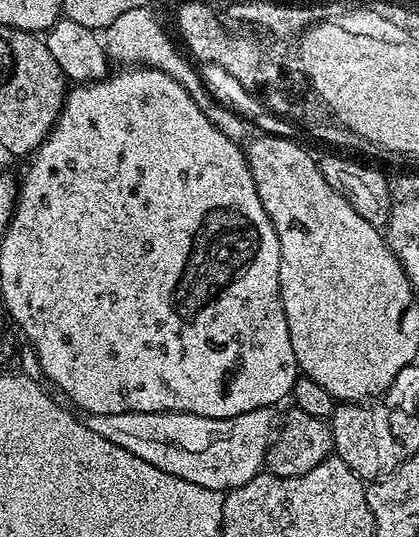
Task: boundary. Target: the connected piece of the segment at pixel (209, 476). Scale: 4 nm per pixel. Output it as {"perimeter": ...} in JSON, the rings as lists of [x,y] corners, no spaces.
{"perimeter":[[[272,408],[252,410],[231,418],[201,417],[182,411],[113,413],[84,416],[87,429],[126,449],[165,473],[207,489],[228,492],[255,479],[277,431]]]}

